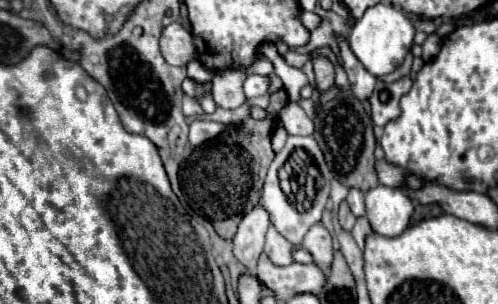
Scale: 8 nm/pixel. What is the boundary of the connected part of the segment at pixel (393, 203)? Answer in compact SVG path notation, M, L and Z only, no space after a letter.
M377 185L365 195L367 219L375 233L385 237L397 237L407 229L413 215L413 201L401 189Z

